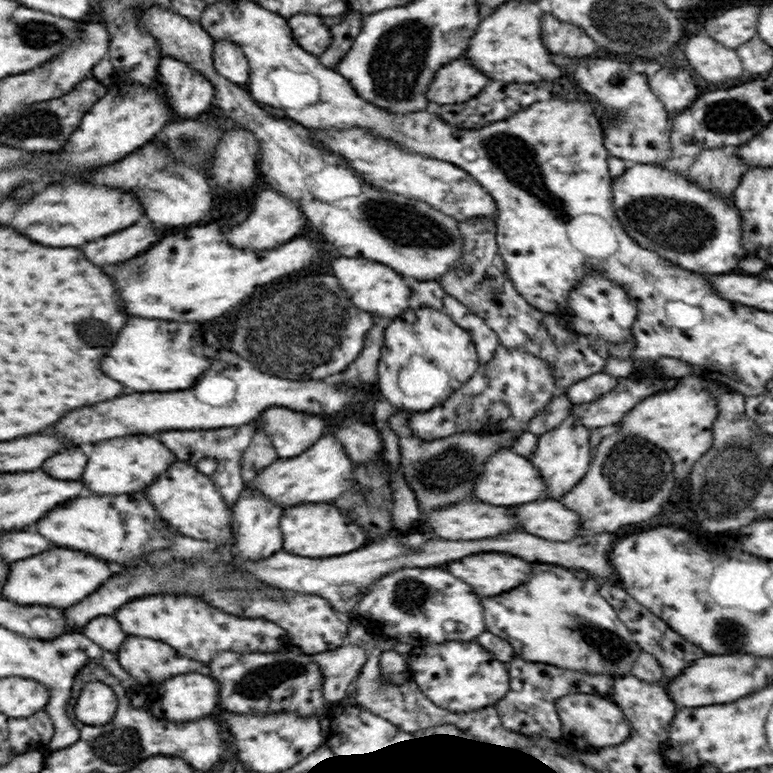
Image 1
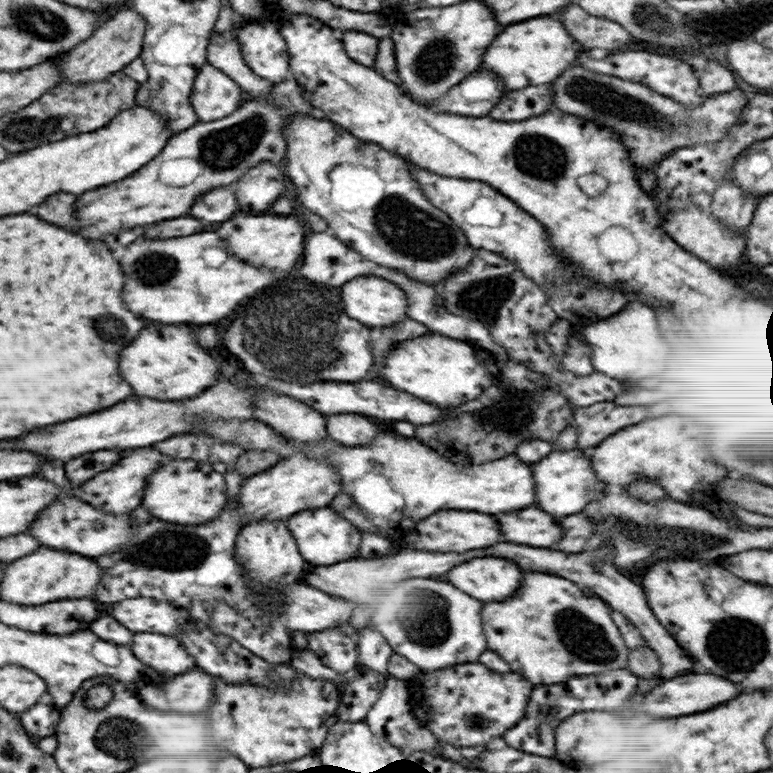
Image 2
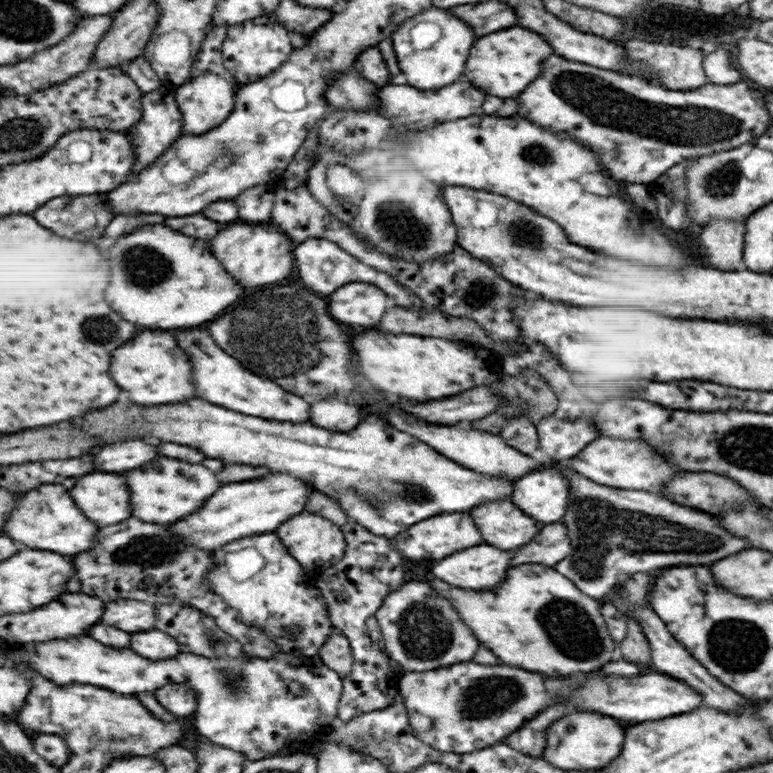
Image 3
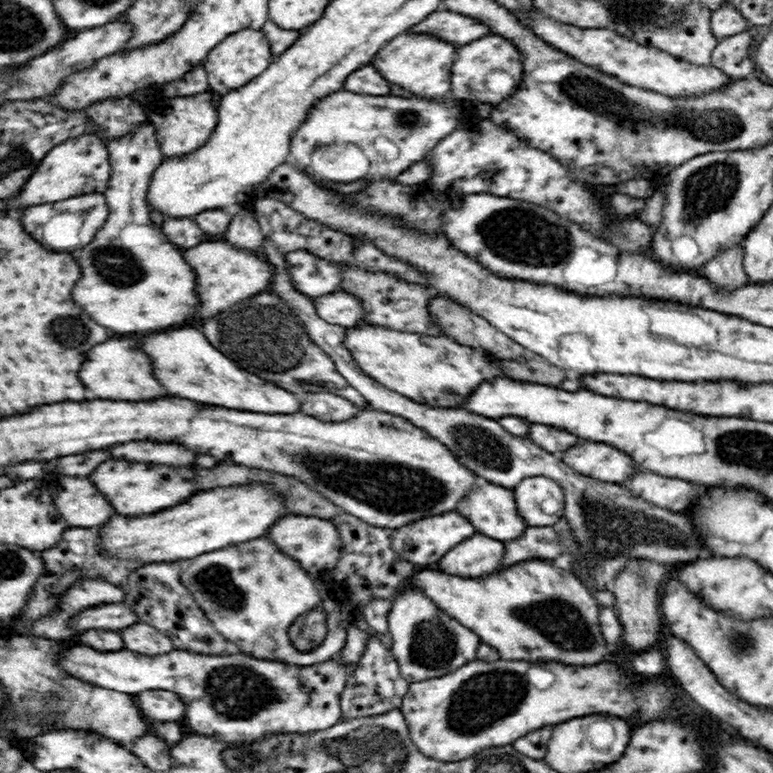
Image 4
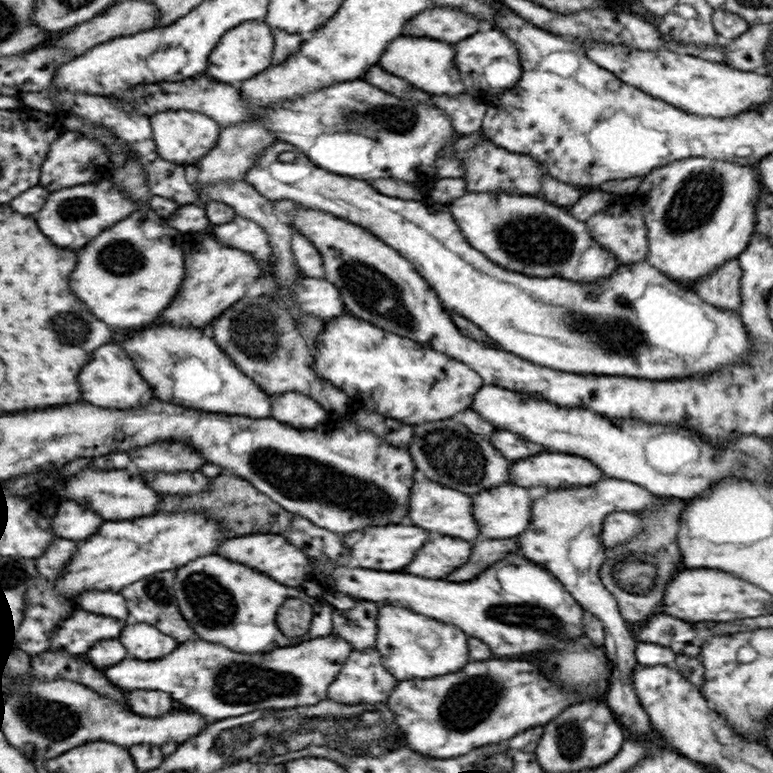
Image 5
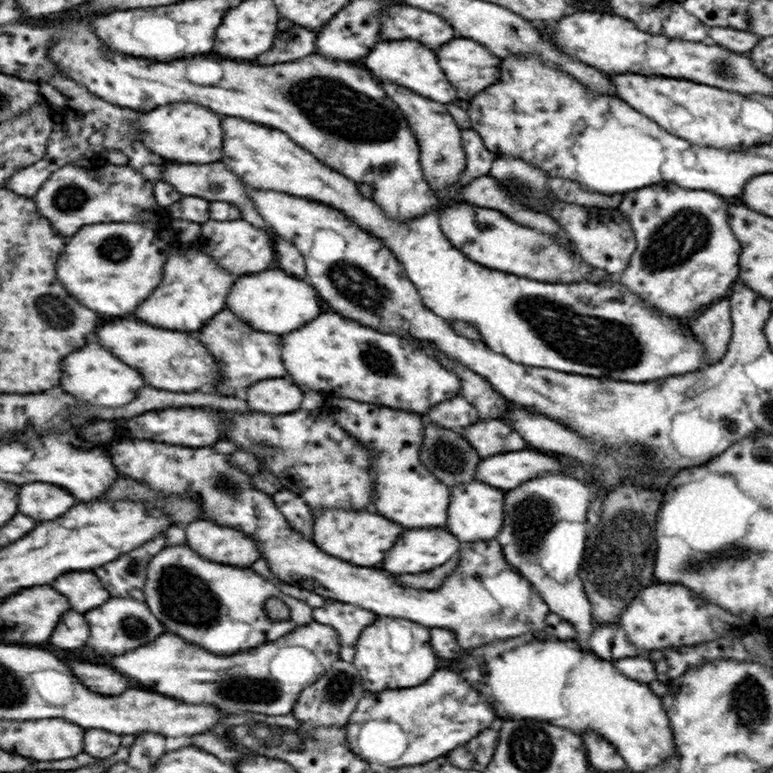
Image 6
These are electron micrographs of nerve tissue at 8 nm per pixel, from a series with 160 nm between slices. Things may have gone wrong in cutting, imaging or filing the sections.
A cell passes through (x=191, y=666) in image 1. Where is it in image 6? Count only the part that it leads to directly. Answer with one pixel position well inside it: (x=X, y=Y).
(x=124, y=624)

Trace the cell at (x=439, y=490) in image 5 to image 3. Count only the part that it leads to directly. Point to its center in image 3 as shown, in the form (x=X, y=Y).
(x=504, y=526)

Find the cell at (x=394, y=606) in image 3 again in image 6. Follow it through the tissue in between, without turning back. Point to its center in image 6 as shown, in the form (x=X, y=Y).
(x=394, y=653)

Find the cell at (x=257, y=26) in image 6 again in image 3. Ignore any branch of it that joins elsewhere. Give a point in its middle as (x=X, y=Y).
(x=253, y=50)

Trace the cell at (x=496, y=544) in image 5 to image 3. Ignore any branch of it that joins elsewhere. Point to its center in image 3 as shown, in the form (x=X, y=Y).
(x=553, y=545)

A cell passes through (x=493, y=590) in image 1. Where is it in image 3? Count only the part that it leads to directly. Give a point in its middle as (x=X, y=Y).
(x=479, y=568)

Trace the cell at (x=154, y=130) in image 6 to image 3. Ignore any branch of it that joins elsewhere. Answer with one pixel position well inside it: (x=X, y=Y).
(x=208, y=101)

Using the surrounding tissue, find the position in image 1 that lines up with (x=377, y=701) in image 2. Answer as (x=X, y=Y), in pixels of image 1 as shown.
(x=368, y=685)

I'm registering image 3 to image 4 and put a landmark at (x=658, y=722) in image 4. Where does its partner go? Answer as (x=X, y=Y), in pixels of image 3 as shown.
(x=652, y=722)

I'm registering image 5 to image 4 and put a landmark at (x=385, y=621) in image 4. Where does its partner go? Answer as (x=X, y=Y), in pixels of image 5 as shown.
(x=368, y=616)

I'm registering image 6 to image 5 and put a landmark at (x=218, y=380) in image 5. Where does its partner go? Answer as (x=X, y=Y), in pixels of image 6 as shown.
(x=210, y=370)

